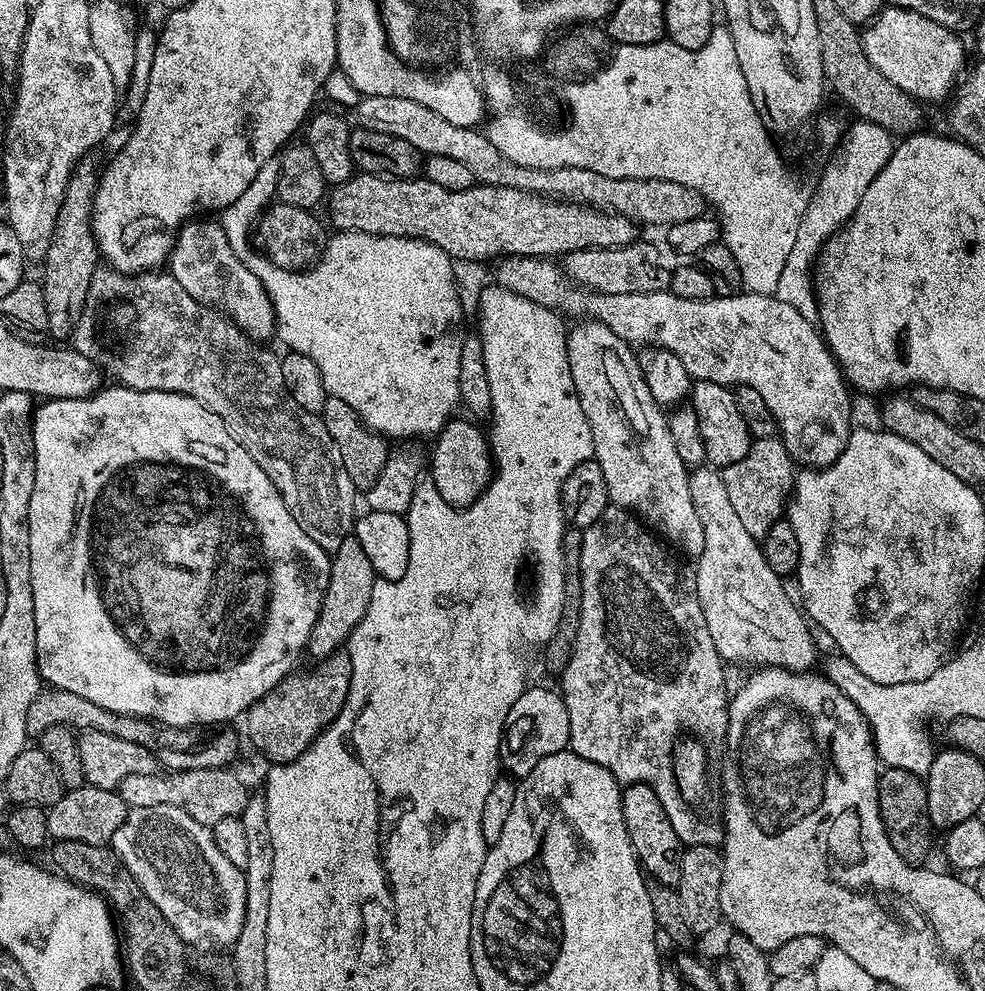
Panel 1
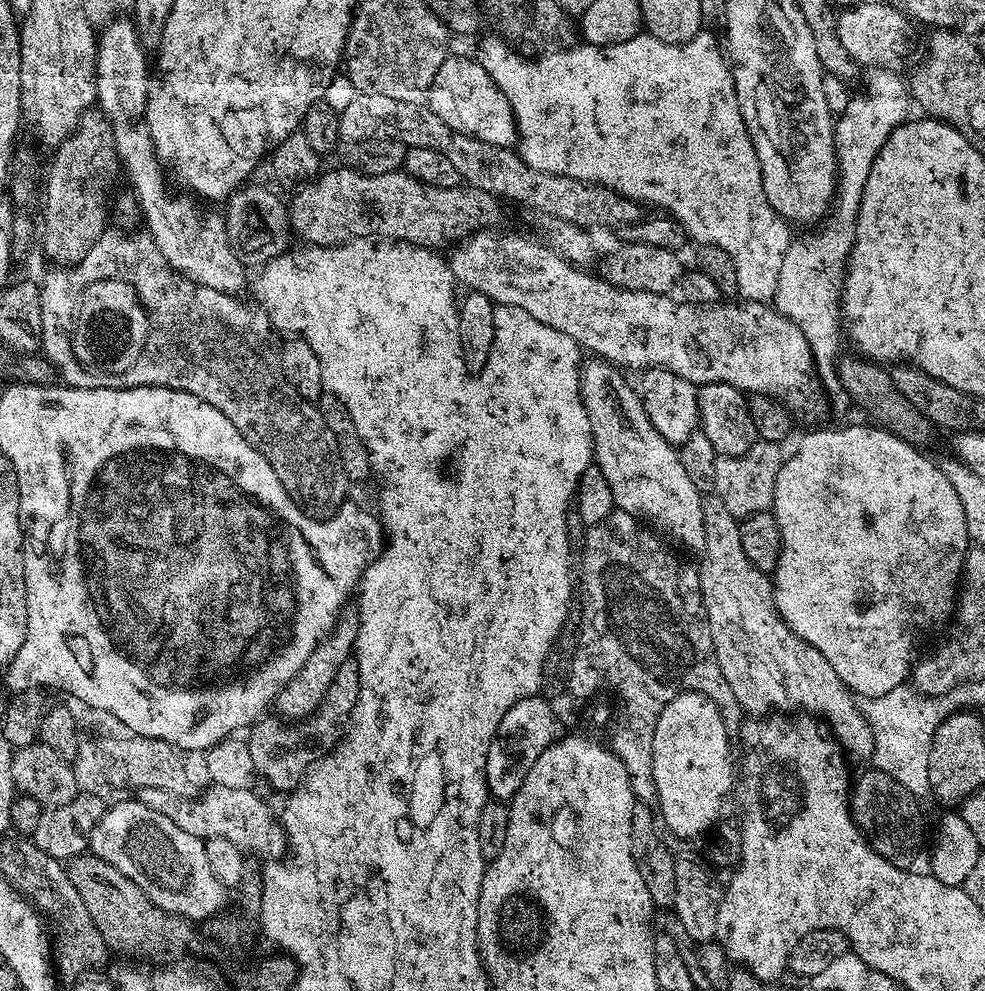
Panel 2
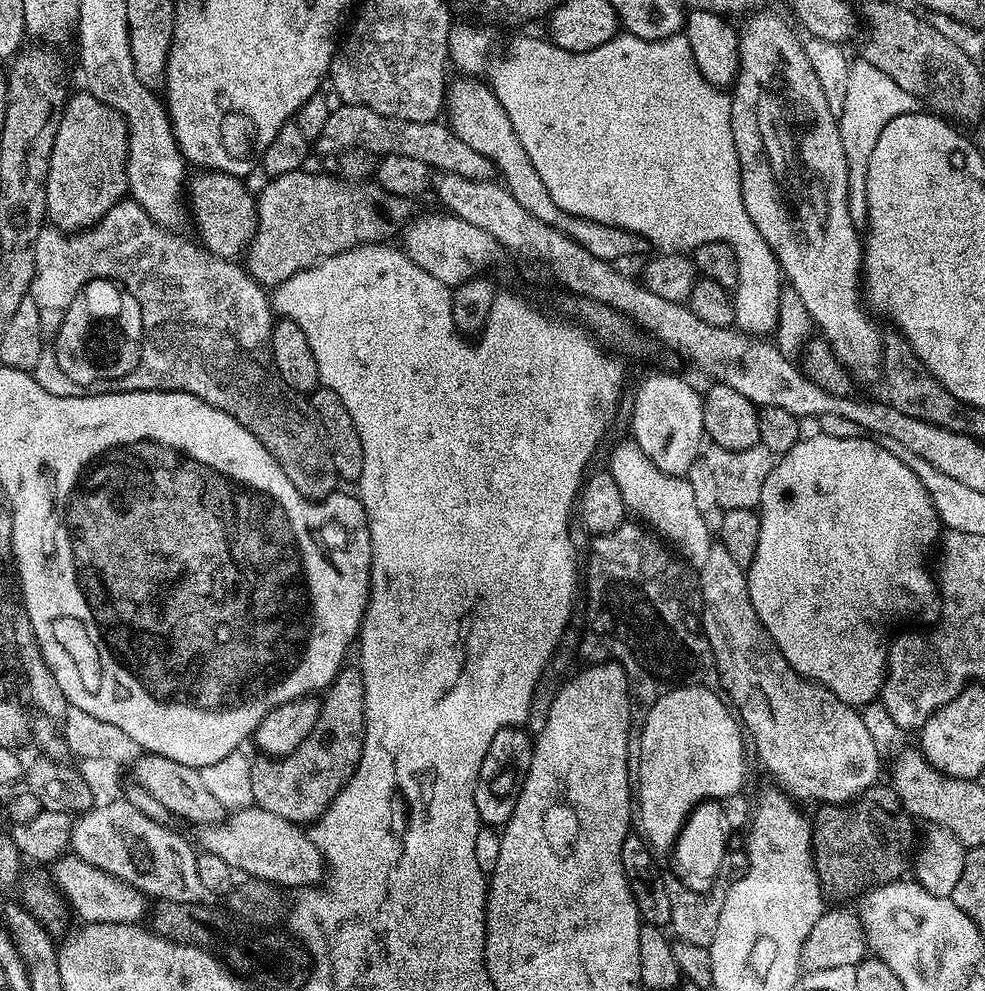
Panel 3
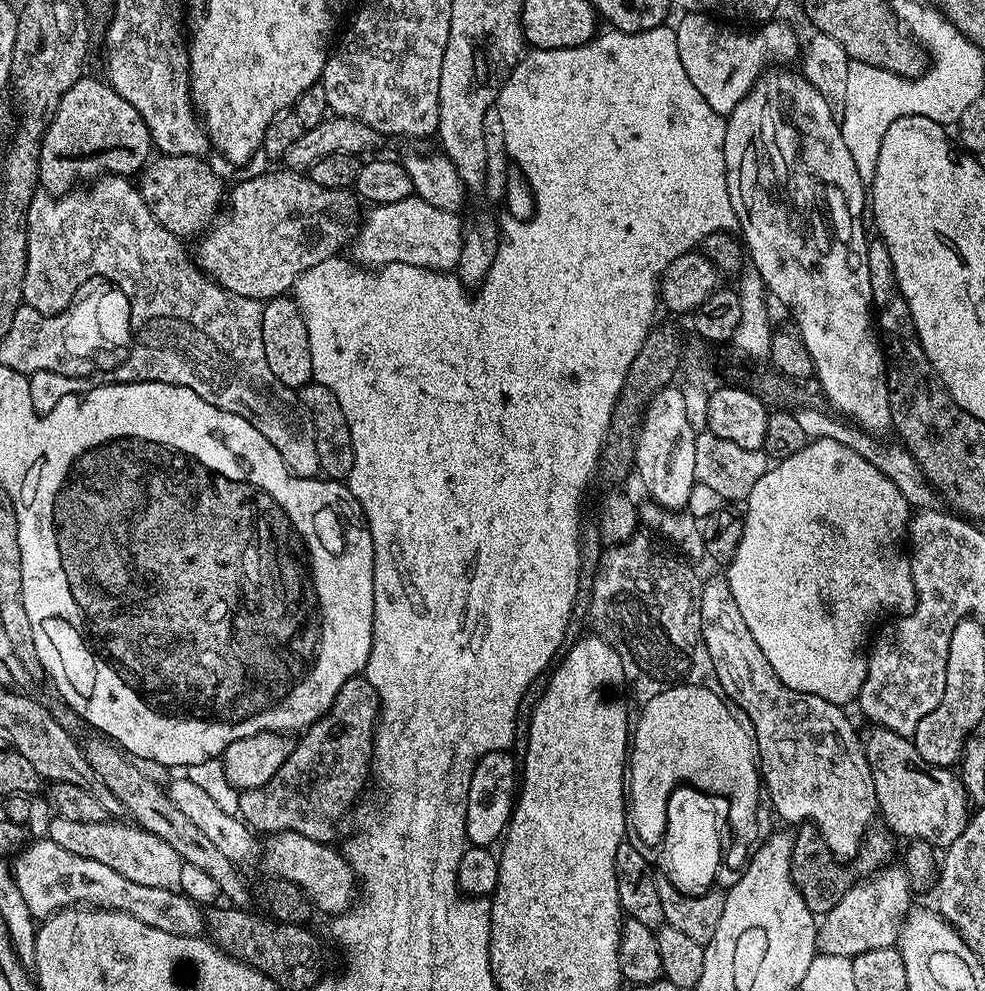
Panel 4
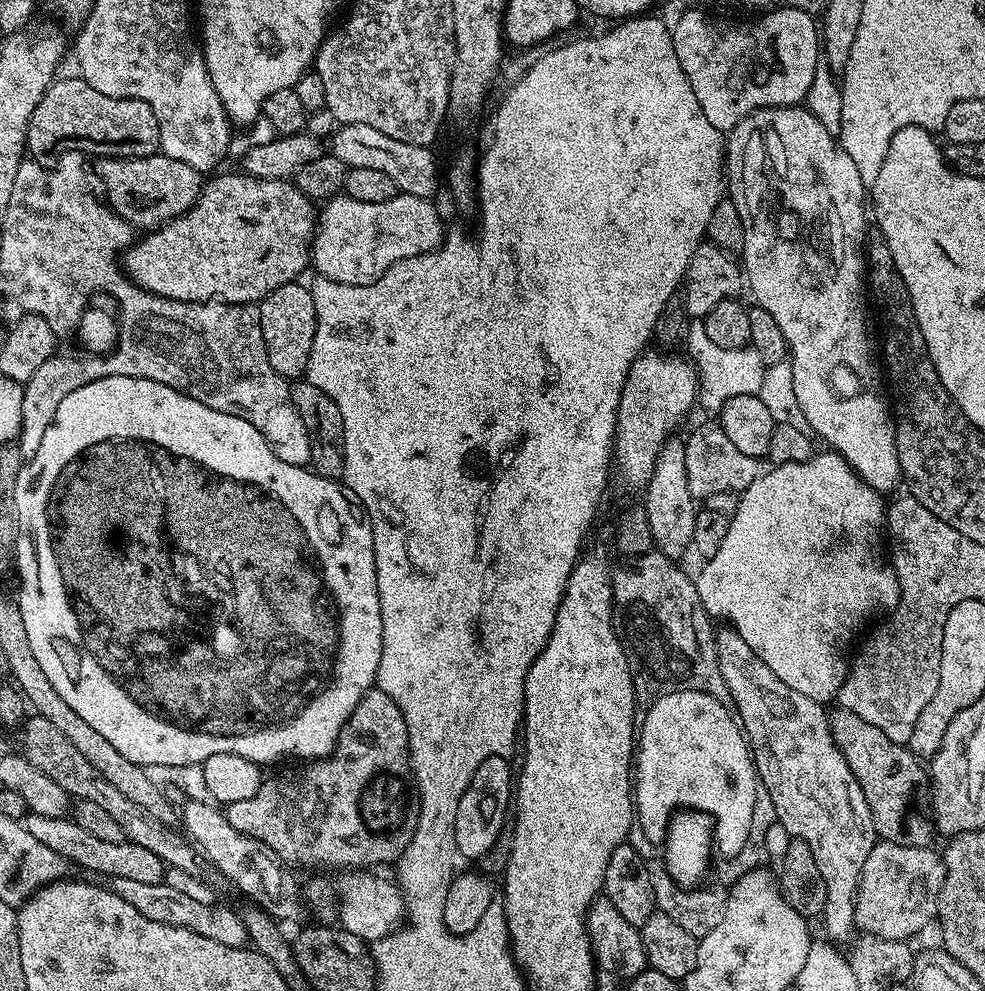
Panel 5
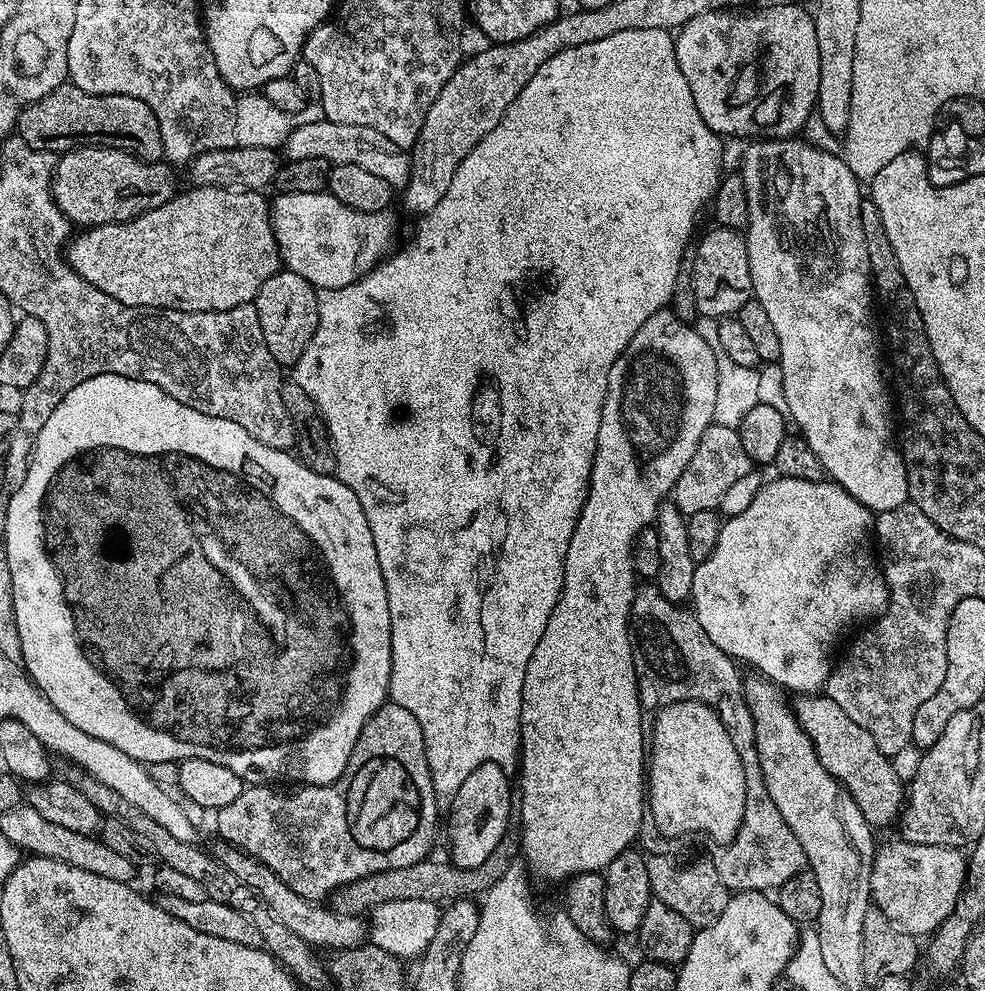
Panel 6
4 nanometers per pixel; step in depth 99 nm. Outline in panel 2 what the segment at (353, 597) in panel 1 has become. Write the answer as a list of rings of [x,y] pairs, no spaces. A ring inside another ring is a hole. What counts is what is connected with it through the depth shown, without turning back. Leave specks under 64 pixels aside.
[[[348,606],[340,613],[332,631],[324,637],[319,646],[302,662],[302,670],[290,678],[286,687],[276,695],[274,708],[285,721],[299,722],[306,720],[308,715],[326,698],[326,690],[330,690],[330,682],[334,682],[334,677],[338,674],[342,662],[353,659],[358,630],[360,629],[360,614],[355,607]]]

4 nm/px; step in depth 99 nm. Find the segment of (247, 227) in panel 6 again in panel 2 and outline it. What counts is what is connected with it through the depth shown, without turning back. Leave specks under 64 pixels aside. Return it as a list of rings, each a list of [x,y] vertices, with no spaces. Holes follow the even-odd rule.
[[[336,166],[333,172],[328,170],[321,171],[320,175],[314,180],[308,181],[306,184],[301,184],[295,189],[296,192],[292,196],[292,200],[287,201],[288,205],[288,223],[295,235],[300,236],[305,241],[303,242],[308,246],[315,246],[317,248],[333,248],[335,244],[345,244],[348,240],[362,240],[365,238],[375,238],[377,241],[383,242],[385,240],[394,240],[397,242],[403,242],[406,244],[415,244],[417,248],[430,248],[433,250],[443,249],[443,244],[447,246],[455,245],[457,242],[469,237],[473,232],[481,230],[488,230],[493,227],[492,224],[500,216],[500,207],[502,207],[501,201],[497,197],[492,196],[489,192],[483,192],[477,188],[469,188],[467,186],[461,186],[459,188],[439,188],[438,186],[430,186],[426,182],[416,180],[407,172],[401,170],[399,172],[391,172],[390,174],[374,174],[373,176],[367,176],[361,172],[355,172],[349,168],[343,166]]]

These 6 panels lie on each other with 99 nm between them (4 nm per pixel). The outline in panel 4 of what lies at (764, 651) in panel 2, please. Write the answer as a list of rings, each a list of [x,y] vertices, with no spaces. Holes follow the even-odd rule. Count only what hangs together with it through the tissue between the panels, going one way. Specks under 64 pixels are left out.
[[[723,575],[703,581],[700,613],[700,633],[714,662],[716,684],[746,720],[748,715],[762,784],[767,799],[772,799],[773,810],[792,826],[807,822],[816,827],[822,844],[824,839],[829,848],[825,849],[837,861],[851,861],[870,831],[872,815],[878,812],[874,778],[866,762],[861,733],[856,733],[841,705],[814,694],[802,694],[780,681],[766,662],[766,654],[758,650],[758,642],[754,642],[754,634],[742,619]]]

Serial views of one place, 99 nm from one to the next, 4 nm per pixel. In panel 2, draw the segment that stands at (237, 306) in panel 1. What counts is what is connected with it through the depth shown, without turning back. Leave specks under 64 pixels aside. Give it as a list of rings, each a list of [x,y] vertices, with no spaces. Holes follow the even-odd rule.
[[[131,19],[110,20],[99,29],[96,41],[96,104],[114,130],[123,175],[126,180],[128,176],[132,183],[136,204],[148,223],[146,231],[158,250],[162,250],[162,258],[166,258],[168,265],[195,284],[240,296],[248,280],[244,273],[247,272],[246,265],[230,246],[223,215],[219,211],[207,212],[204,209],[207,207],[191,195],[168,196],[166,169],[156,157],[154,140],[150,138],[150,126],[146,122],[150,60],[144,56],[147,56],[146,49],[140,44]]]

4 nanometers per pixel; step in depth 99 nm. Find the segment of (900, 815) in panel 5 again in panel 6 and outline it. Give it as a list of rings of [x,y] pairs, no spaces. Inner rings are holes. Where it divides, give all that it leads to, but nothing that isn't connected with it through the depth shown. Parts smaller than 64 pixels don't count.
[[[800,694],[791,701],[796,720],[806,730],[822,766],[848,791],[850,798],[858,802],[858,810],[871,824],[873,829],[880,830],[883,824],[897,819],[906,800],[906,784],[900,781],[891,759],[874,746],[868,730],[862,730],[838,702],[831,700],[827,694]]]

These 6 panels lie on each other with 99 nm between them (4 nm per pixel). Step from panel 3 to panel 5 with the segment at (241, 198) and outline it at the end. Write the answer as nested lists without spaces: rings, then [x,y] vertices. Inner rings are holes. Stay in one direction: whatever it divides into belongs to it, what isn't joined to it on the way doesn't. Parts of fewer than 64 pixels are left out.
[[[163,154],[131,158],[114,156],[101,159],[99,164],[98,184],[104,187],[103,199],[127,224],[144,228],[140,230],[152,230],[178,218],[191,210],[193,202],[200,197],[201,173],[186,166],[186,162],[178,162],[178,158]]]

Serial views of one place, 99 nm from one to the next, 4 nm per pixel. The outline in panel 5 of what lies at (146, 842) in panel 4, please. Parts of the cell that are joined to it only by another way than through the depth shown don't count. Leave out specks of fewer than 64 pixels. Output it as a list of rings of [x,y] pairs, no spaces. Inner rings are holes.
[[[27,815],[24,817],[23,826],[38,838],[44,846],[50,846],[56,854],[63,860],[76,864],[80,868],[85,868],[88,872],[101,872],[105,878],[117,876],[118,878],[130,878],[134,882],[154,882],[161,883],[164,879],[166,866],[158,854],[151,850],[146,850],[143,846],[131,844],[128,840],[122,842],[104,842],[95,834],[89,834],[82,830],[75,820],[59,816],[58,818],[46,818],[45,816]]]

